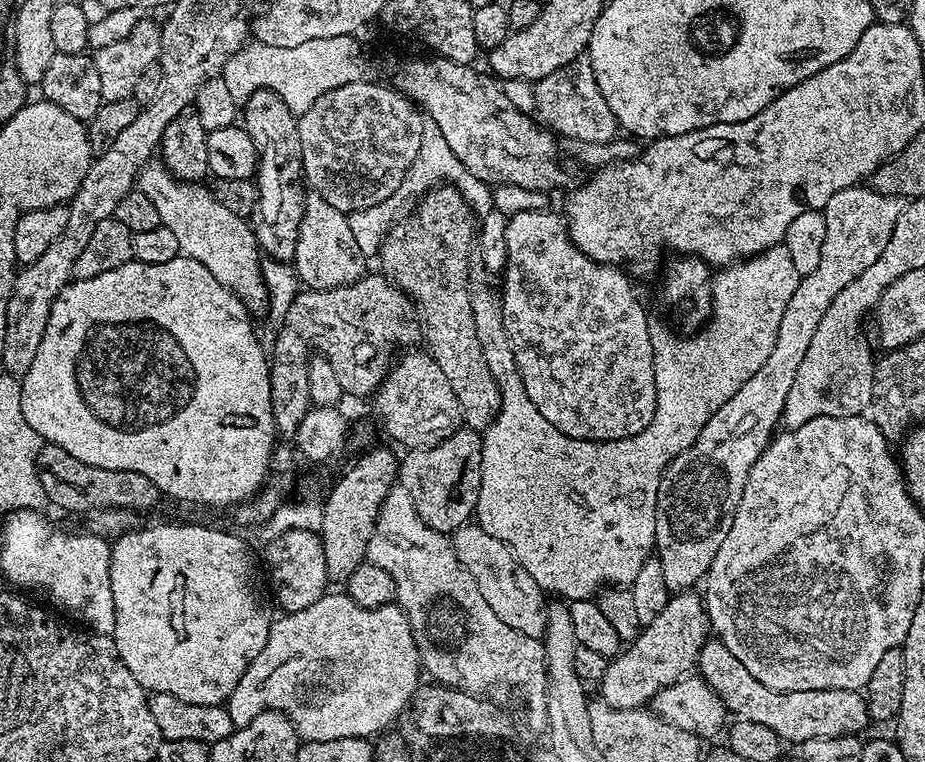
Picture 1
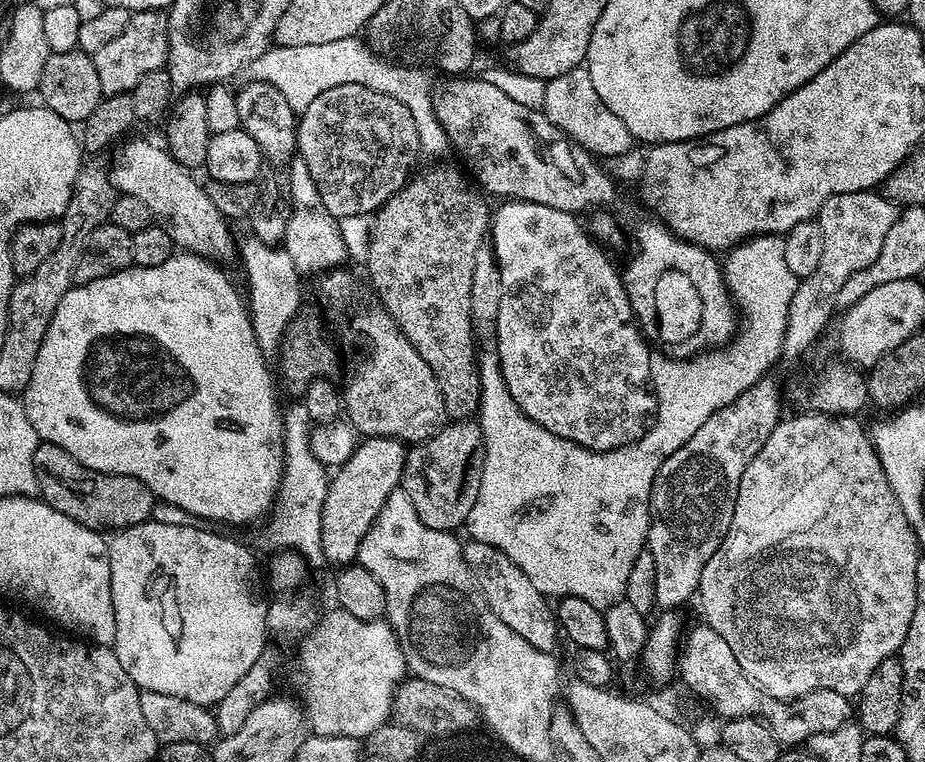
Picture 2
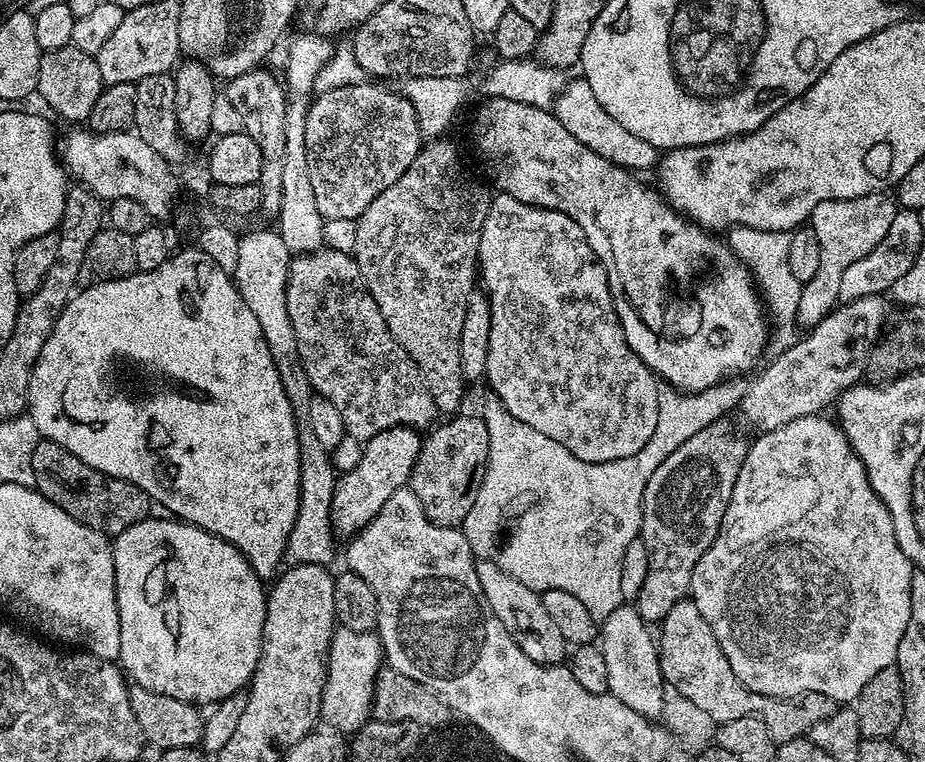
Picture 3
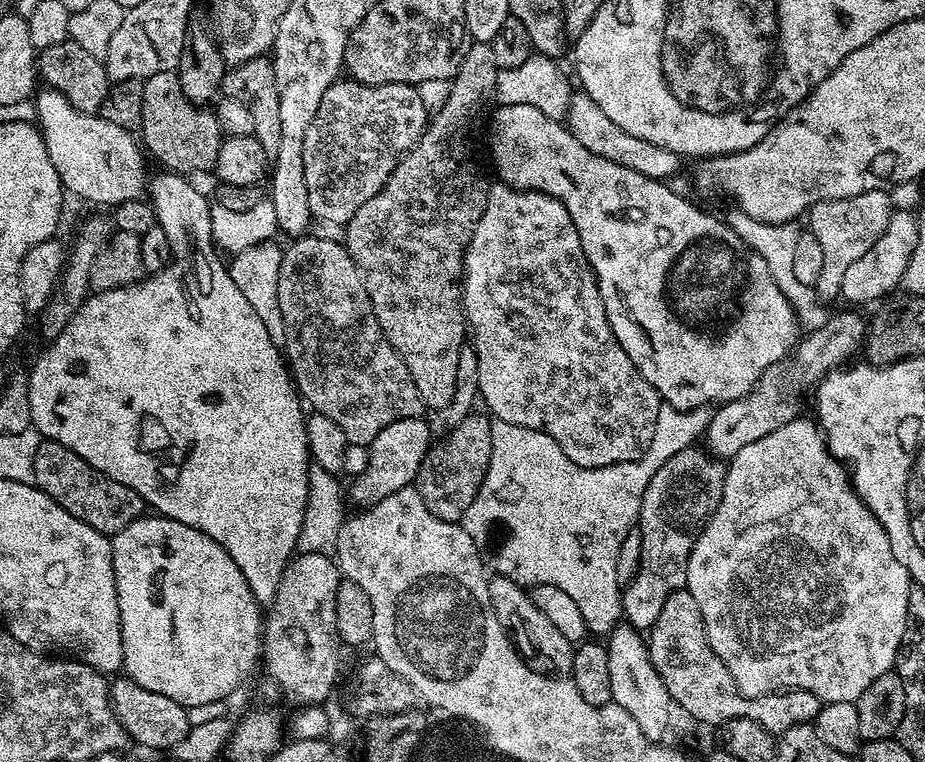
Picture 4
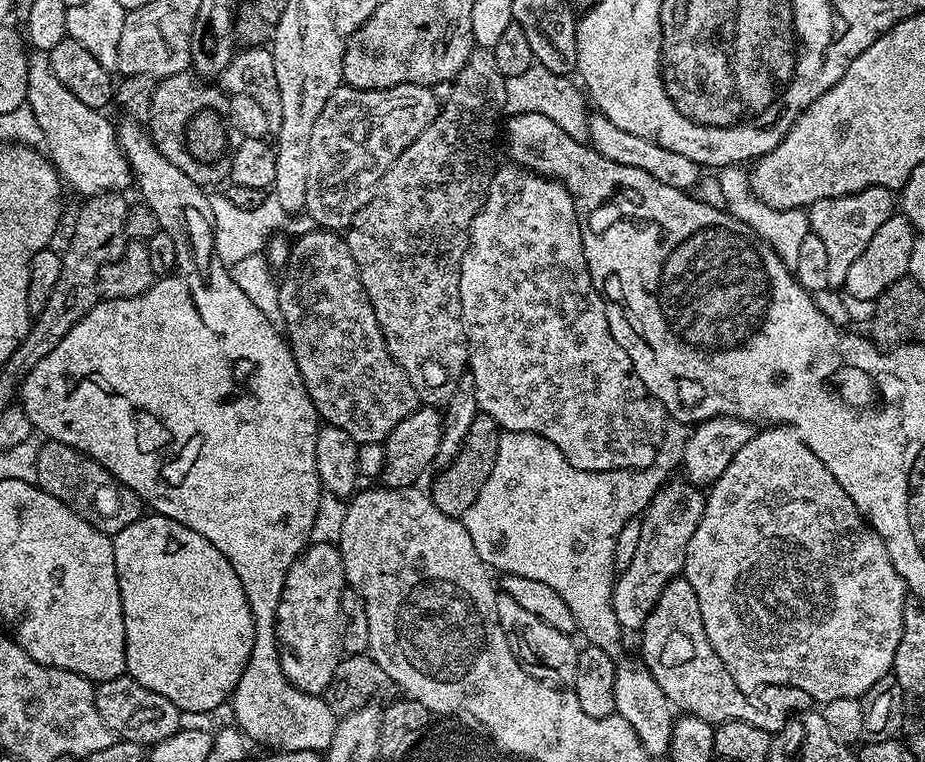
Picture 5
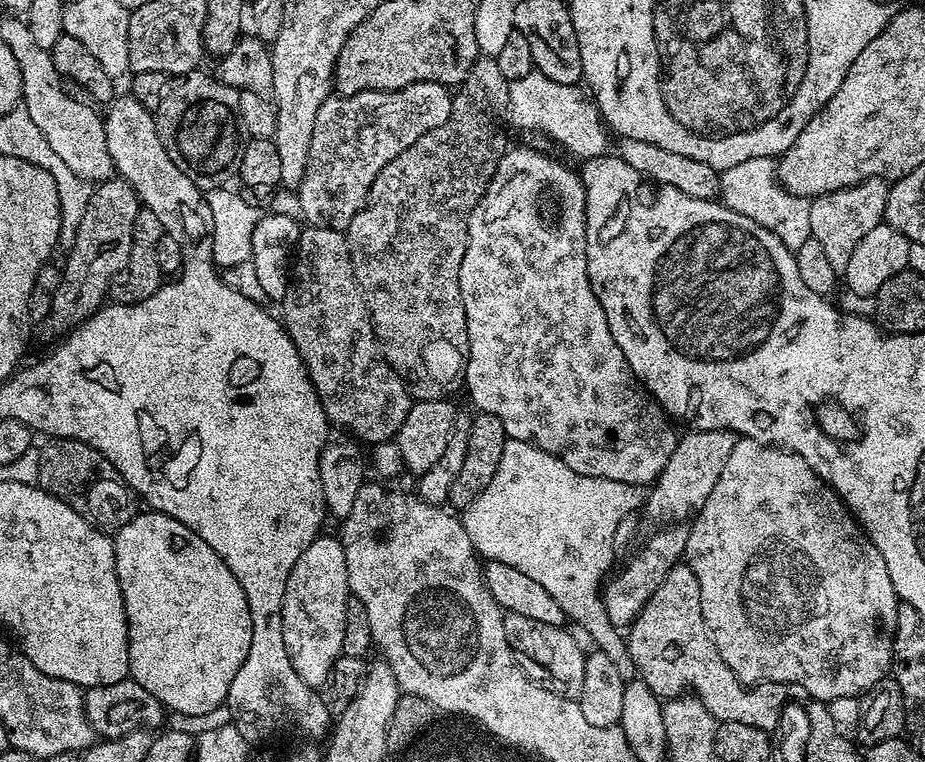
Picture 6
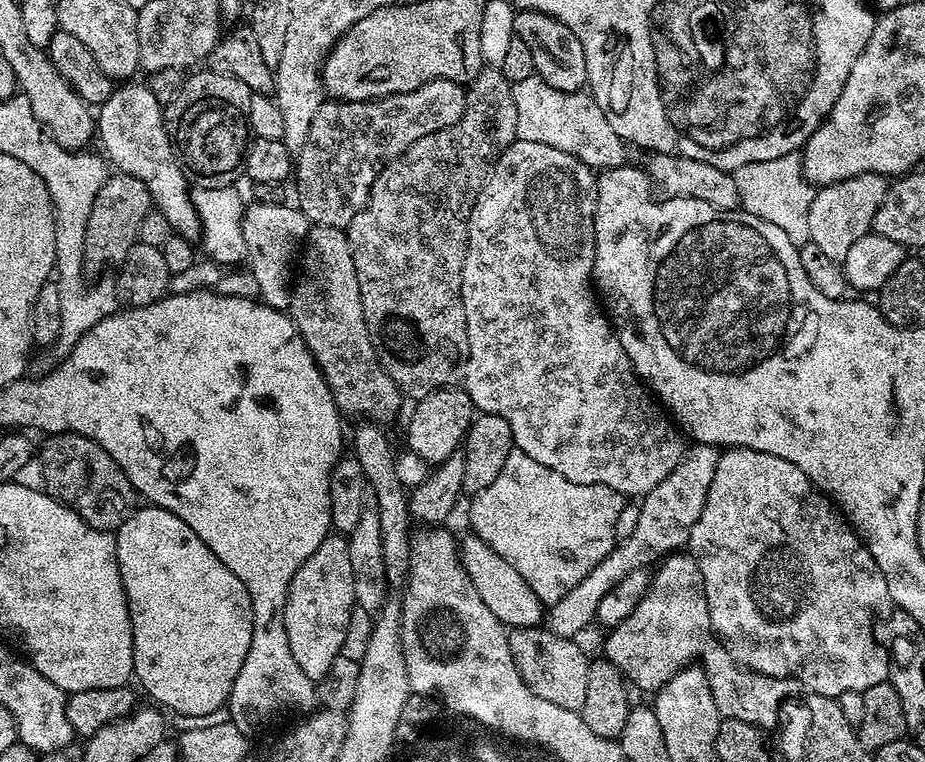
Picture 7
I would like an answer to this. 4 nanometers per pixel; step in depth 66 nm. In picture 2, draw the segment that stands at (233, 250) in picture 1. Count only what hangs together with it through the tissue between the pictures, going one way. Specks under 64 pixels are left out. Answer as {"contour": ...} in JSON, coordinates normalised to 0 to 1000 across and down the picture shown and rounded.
{"contour":[[[139,182],[133,190],[135,194],[125,205],[125,217],[119,220],[122,248],[136,257],[154,260],[154,265],[158,265],[158,270],[162,270],[168,293],[177,299],[179,307],[184,307],[184,312],[190,319],[191,327],[211,331],[212,335],[222,339],[238,339],[234,336],[244,335],[251,325],[251,304],[246,301],[250,299],[249,290],[239,281],[236,270],[231,270],[231,265],[227,265],[227,255],[223,255],[221,241],[217,238],[212,238],[208,232],[211,230],[206,224],[200,223],[185,205],[181,193],[173,190],[172,194],[171,190],[163,189],[160,184],[142,184]]]}

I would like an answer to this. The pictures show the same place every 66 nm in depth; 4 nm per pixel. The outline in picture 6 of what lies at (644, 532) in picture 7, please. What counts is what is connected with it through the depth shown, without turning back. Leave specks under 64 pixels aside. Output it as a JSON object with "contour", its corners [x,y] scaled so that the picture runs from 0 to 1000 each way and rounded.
{"contour":[[[783,562],[758,567],[744,564],[741,568],[732,576],[724,606],[720,606],[716,622],[704,636],[696,657],[694,677],[699,686],[702,682],[709,688],[705,690],[721,690],[751,678],[763,654],[768,654],[768,643],[772,643],[772,633],[776,633],[776,622],[781,622],[781,612],[785,612],[789,591],[794,591],[798,576],[796,568]]]}

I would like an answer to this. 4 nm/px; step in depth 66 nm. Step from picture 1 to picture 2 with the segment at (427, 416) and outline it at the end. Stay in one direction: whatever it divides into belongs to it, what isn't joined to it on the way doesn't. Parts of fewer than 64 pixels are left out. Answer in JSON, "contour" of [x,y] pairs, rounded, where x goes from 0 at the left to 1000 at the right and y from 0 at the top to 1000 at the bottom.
{"contour":[[[372,349],[358,353],[349,358],[342,373],[343,391],[361,408],[369,409],[398,455],[398,463],[390,470],[381,495],[370,504],[370,535],[374,550],[394,575],[425,572],[427,577],[438,580],[465,575],[485,550],[469,486],[461,480],[461,470],[456,470],[456,465],[452,465],[434,438],[414,399],[399,387],[395,374],[389,374],[384,360],[374,353]]]}

